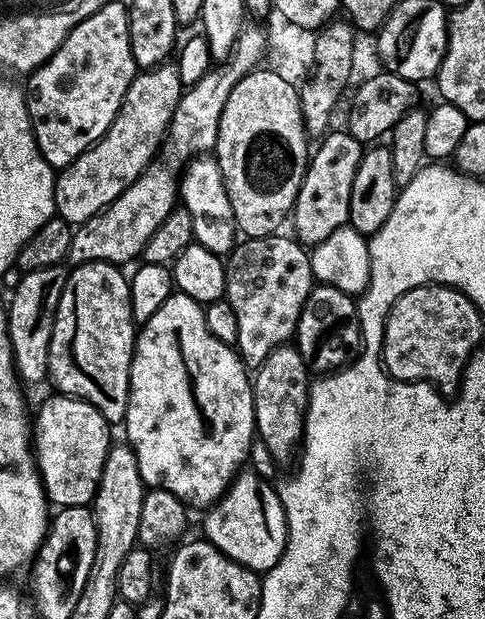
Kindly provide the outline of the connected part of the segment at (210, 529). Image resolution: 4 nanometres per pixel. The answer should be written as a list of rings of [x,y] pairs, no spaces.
[[[239,472],[230,482],[223,497],[205,510],[206,518],[202,521],[202,529],[206,532],[203,533],[205,540],[212,542],[224,555],[228,555],[228,559],[254,570],[259,575],[265,575],[272,567],[276,567],[286,546],[286,508],[278,498],[278,490],[273,484],[270,486],[258,473],[246,472]]]

